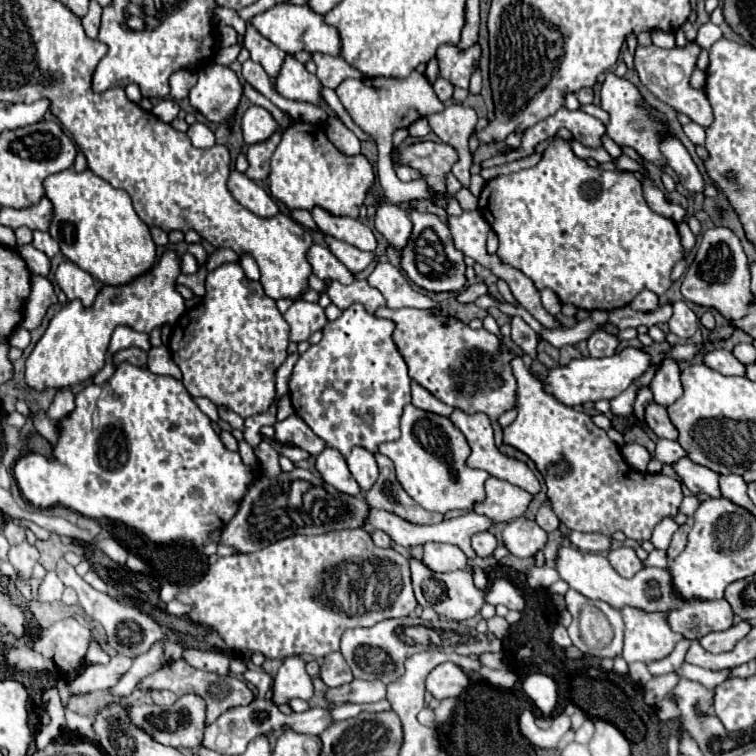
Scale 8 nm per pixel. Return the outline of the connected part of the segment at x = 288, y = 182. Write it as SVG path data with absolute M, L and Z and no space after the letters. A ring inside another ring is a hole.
M294 121L282 133L282 141L271 157L268 189L270 195L282 201L288 209L310 211L312 205L318 205L332 215L358 219L358 209L362 207L364 197L372 189L374 181L374 167L362 153L352 157L344 155L328 139L324 125Z

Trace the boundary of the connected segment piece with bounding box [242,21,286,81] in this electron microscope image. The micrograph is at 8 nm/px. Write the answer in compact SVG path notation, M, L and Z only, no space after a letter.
M250 21L246 25L246 35L244 35L242 43L250 51L250 59L260 63L264 67L264 71L270 75L270 79L274 81L274 75L278 75L278 67L282 65L282 59L286 53L280 47L276 47L274 43L270 43L266 37L262 37Z

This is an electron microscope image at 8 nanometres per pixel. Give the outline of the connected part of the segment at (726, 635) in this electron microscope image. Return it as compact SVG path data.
M740 621L736 625L732 625L726 631L718 631L718 633L710 633L706 637L700 639L700 645L710 651L710 653L726 653L730 649L734 649L734 645L748 635L748 631L752 629L752 625L748 621Z

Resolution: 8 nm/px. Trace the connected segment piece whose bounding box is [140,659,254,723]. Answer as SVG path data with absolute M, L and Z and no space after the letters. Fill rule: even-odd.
M172 661L166 663L162 669L158 669L156 673L148 675L146 679L142 679L140 683L144 689L170 689L176 695L184 695L184 693L198 693L206 699L208 711L206 711L206 723L212 723L214 719L218 719L218 715L230 707L238 707L238 705L248 705L254 699L254 693L248 689L246 681L232 677L232 675L216 675L216 673L208 673L208 671L198 671L194 667L190 667L188 663L180 661Z

